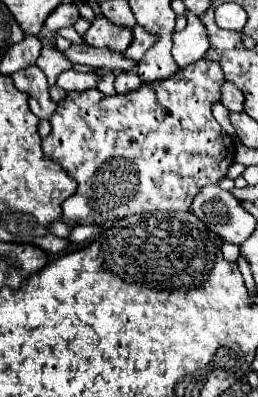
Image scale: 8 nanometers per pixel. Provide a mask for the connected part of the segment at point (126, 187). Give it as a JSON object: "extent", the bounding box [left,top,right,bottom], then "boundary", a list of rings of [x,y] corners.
{"extent":[43,61,235,225],"boundary":[[[195,61],[183,69],[179,69],[177,73],[173,73],[169,79],[161,79],[161,81],[155,81],[155,83],[143,83],[137,91],[131,91],[127,95],[113,95],[113,97],[107,97],[103,95],[99,89],[85,89],[81,93],[67,93],[67,97],[57,105],[55,113],[51,115],[51,135],[43,139],[43,151],[49,159],[57,161],[75,181],[77,181],[77,191],[63,201],[63,217],[61,221],[67,223],[67,225],[107,225],[111,221],[117,221],[121,217],[127,217],[127,215],[137,215],[137,213],[153,213],[153,211],[189,211],[191,209],[191,201],[193,201],[193,195],[199,193],[201,187],[209,185],[209,183],[219,183],[219,179],[225,177],[229,165],[233,163],[235,159],[235,143],[231,147],[229,143],[229,137],[225,135],[225,131],[221,129],[221,125],[213,119],[211,115],[211,105],[219,101],[219,91],[221,91],[221,85],[225,83],[223,79],[223,71],[221,71],[221,63],[213,63],[213,61]]]}

